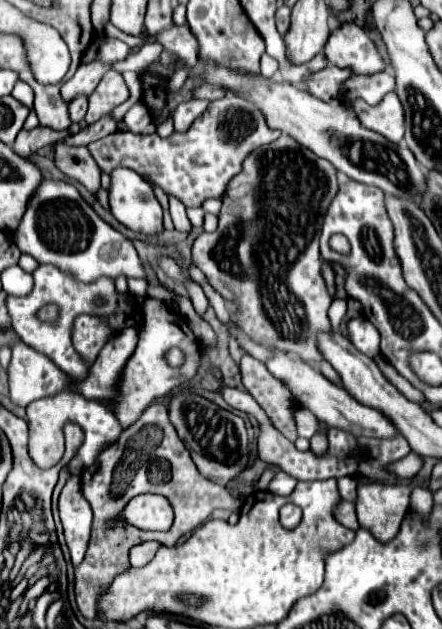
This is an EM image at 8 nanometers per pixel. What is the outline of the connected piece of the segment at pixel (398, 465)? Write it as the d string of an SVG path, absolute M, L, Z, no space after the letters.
M411 452L405 458L395 460L393 464L389 464L389 472L393 472L399 478L413 478L421 470L421 466L423 466L421 458L415 452Z

